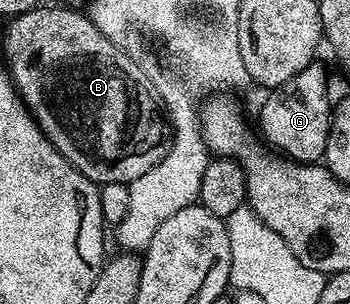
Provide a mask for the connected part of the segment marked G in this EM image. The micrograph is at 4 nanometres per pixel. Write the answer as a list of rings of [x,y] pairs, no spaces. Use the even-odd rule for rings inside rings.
[[[320,63],[307,65],[294,79],[271,90],[260,105],[259,136],[265,145],[289,161],[316,163],[326,151],[326,139],[332,129],[333,102],[328,102],[328,73]]]

